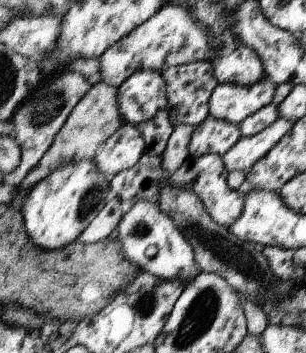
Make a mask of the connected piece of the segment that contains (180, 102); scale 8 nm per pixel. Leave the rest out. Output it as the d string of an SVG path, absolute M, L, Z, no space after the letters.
M210 60L170 67L161 74L166 81L167 103L165 110L170 115L172 127L175 128L178 125L197 126L202 123L209 116L208 99L210 99L214 88L219 84L214 77Z

